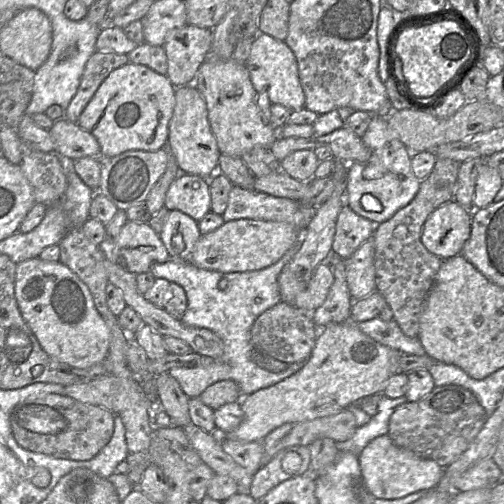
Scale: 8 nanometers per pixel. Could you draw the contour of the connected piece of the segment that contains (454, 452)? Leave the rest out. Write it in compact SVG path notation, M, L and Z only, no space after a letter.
M454 384L435 386L423 399L406 402L393 412L388 436L397 446L431 459L445 468L473 442L487 418L483 406L469 389Z

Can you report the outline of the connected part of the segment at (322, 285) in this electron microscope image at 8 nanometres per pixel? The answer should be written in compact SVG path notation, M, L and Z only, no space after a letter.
M330 263L319 264L307 288L297 295L294 306L308 312L316 311L324 303L333 282Z

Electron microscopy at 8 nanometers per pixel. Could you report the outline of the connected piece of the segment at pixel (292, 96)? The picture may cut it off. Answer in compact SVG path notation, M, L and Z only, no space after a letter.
M265 33L257 34L246 66L255 90L266 93L271 103L282 104L293 111L305 108L305 94L299 78L297 59L285 41Z

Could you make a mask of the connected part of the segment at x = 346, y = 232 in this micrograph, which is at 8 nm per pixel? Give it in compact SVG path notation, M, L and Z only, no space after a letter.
M347 204L336 222L332 257L346 260L368 239L373 237L376 223L355 213Z

